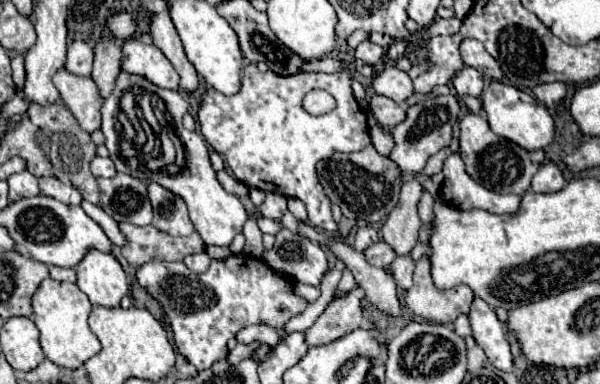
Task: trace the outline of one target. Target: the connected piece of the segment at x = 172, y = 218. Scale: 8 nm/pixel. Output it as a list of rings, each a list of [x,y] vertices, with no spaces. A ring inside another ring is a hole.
[[[160,184],[148,186],[148,198],[154,208],[154,220],[152,224],[172,236],[188,236],[194,232],[194,226],[188,218],[186,204],[180,196],[174,196],[170,190],[162,188]],[[152,194],[152,198],[150,198]]]

